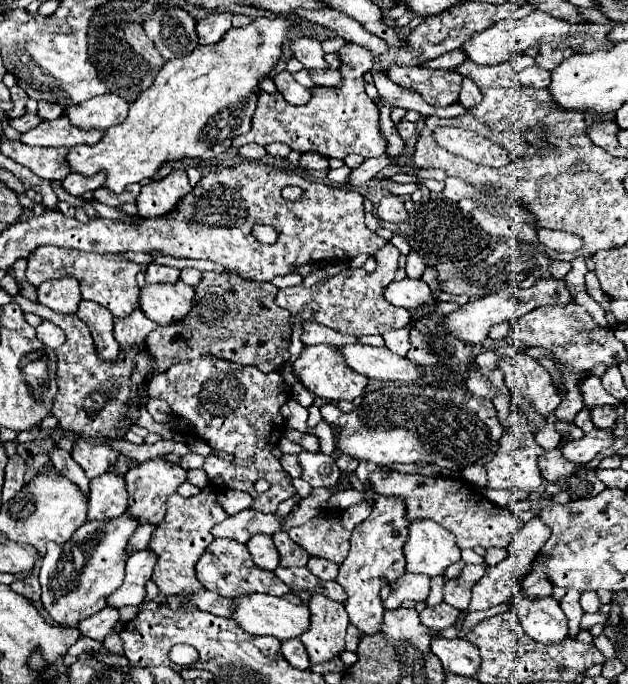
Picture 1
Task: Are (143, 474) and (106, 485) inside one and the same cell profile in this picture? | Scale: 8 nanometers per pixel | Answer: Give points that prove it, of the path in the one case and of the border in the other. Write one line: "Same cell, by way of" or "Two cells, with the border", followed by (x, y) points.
Two cells, with the border (126, 512), (128, 494), (126, 491), (125, 474), (131, 469)

